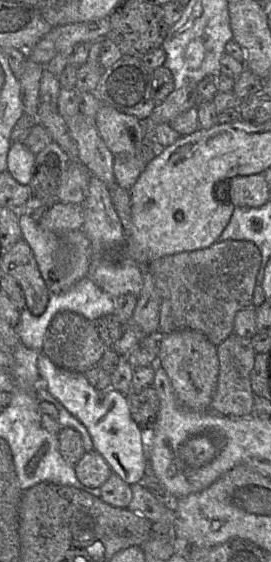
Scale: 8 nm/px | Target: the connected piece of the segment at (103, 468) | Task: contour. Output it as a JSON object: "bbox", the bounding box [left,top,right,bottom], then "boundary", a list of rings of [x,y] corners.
{"bbox":[74,450,112,488],"boundary":[[[95,450],[85,451],[74,471],[77,479],[90,488],[100,488],[112,474],[109,464]]]}

